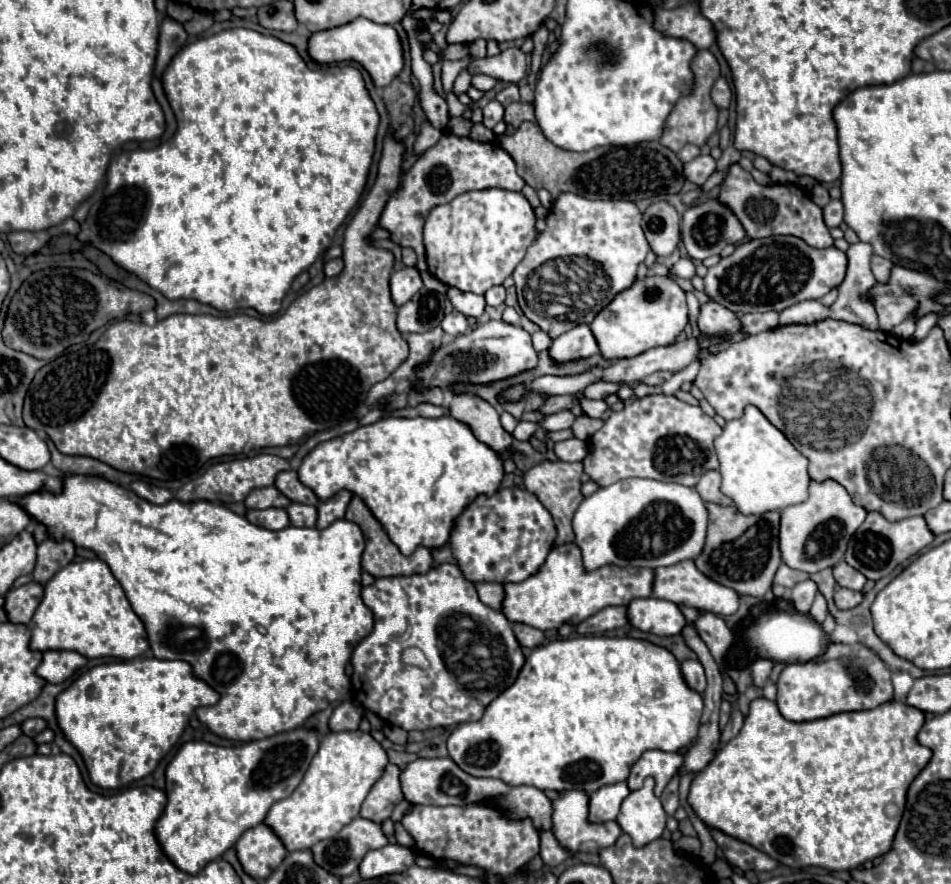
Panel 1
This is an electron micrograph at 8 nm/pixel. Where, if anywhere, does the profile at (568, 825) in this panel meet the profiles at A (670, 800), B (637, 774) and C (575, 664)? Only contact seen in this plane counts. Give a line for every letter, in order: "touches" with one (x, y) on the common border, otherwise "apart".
A: apart
B: apart
C: touches (576, 789)

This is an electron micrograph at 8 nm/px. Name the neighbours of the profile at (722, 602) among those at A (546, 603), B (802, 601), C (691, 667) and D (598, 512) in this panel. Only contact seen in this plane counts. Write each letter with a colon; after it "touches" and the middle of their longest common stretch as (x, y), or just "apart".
A: touches (652, 582)
B: apart
C: apart
D: touches (672, 564)

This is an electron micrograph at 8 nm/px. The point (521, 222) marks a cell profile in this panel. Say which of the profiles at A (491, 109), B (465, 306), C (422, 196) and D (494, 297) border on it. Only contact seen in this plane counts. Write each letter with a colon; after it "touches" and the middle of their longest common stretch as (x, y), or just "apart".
A: apart
B: touches (466, 291)
C: touches (450, 201)
D: touches (491, 287)

